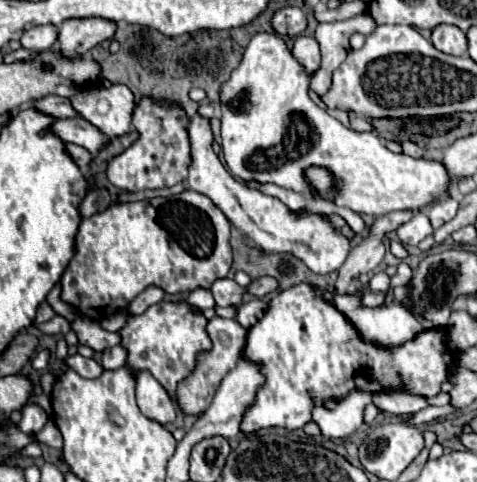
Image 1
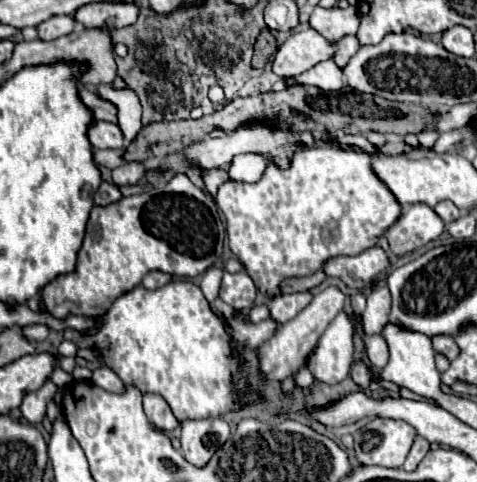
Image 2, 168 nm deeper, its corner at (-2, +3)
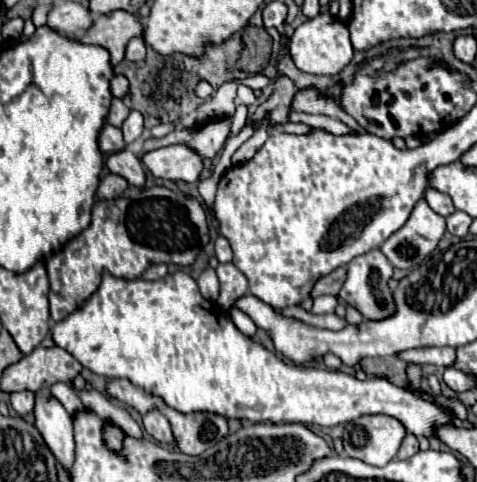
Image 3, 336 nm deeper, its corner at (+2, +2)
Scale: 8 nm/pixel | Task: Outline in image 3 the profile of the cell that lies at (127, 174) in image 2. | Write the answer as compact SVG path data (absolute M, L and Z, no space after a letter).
M106 175L98 187L98 199L116 199L128 189L128 181L120 175Z

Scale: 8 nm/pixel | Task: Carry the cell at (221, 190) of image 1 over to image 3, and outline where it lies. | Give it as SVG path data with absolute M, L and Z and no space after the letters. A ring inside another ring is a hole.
M374 249L366 255L356 257L350 265L348 265L348 277L346 283L340 291L340 297L344 297L342 301L346 305L352 305L354 309L360 311L360 315L368 321L378 321L378 319L388 319L390 315L394 315L396 311L396 303L392 301L392 289L388 287L388 281L392 279L392 265L390 261L384 257L384 253L380 249ZM378 287L378 293L376 293Z

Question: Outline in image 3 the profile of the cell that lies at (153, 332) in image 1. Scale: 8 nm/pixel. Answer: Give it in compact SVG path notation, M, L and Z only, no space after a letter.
M184 271L168 273L158 281L126 281L104 275L98 291L90 295L82 307L52 325L52 339L92 373L108 379L130 379L134 385L162 397L166 405L182 413L208 411L226 419L248 419L252 423L316 423L322 427L348 423L366 413L380 413L398 419L406 431L416 437L432 437L432 427L452 421L450 415L436 405L414 397L404 387L396 387L386 379L360 381L342 371L286 365L272 351L242 335L226 311L218 303L206 301L198 291L196 281Z

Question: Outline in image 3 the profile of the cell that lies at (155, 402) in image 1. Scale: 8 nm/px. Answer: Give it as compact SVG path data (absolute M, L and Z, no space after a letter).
M148 411L144 415L144 429L146 433L150 433L158 443L172 443L174 437L172 437L172 429L170 429L170 423L168 419L160 413L160 411Z

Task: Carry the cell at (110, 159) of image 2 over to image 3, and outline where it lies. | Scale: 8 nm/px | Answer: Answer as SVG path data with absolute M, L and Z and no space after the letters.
M130 149L112 153L108 157L106 165L108 165L108 169L114 175L124 177L130 187L144 187L144 183L146 183L146 171L142 171L140 159Z

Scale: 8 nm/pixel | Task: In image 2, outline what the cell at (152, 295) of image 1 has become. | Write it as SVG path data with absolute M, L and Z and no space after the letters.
M154 270L154 272L148 272L148 274L144 276L142 286L146 286L148 290L156 290L156 288L166 286L170 280L172 280L170 274L164 274L164 272L156 272L156 270Z

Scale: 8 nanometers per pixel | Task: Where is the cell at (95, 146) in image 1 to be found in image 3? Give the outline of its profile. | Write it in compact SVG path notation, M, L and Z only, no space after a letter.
M106 123L102 127L102 133L100 133L100 149L102 153L116 153L116 151L122 151L126 147L124 139L122 139L122 131L110 123Z

